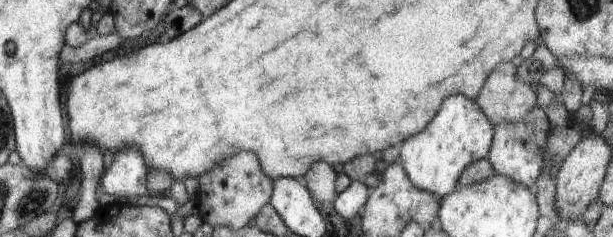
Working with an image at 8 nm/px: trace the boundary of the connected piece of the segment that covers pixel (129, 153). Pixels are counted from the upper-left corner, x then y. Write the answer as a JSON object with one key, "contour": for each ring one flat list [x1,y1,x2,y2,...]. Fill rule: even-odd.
{"contour":[[124,150,114,156,114,161,102,175,101,187,107,195,113,195,117,201,115,205,129,205,129,202,120,202,119,199,141,197,149,195,147,190,148,167,144,157,137,150]]}

